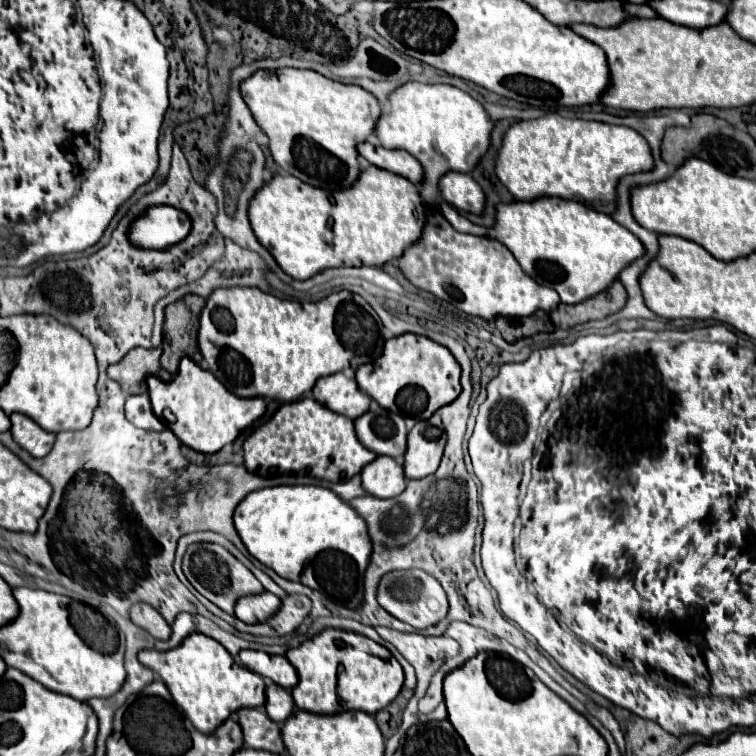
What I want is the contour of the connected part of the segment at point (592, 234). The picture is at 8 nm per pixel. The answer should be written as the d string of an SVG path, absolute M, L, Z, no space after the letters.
M560 198L496 206L496 224L486 232L506 244L526 274L558 292L564 304L578 304L604 292L618 274L644 254L642 242L612 216Z

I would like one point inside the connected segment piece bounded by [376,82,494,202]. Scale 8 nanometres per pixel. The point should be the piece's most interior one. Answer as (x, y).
(444, 128)

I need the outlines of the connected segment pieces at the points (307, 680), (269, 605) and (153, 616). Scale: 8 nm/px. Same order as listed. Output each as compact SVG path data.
M326 628L308 638L298 648L286 652L296 668L300 682L292 690L298 708L316 714L336 714L346 710L378 712L388 706L402 690L404 670L398 660L382 644L340 628Z
M264 590L260 594L242 596L236 602L236 616L242 622L256 624L256 622L266 622L278 608L280 608L280 598Z
M140 602L140 604L132 606L132 610L130 610L130 620L132 620L136 626L144 628L146 632L150 632L150 634L152 634L154 638L158 638L158 640L168 640L170 634L172 634L170 624L168 624L168 622L162 618L162 614L160 614L156 608L152 608L150 604Z

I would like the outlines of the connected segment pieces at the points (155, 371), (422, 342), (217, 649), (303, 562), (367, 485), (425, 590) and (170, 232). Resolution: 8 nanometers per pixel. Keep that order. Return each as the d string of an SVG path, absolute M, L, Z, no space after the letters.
M132 348L118 364L108 366L108 376L116 380L126 394L144 394L148 390L148 376L164 382L172 380L172 374L160 366L160 350L156 348Z
M402 334L386 340L382 356L356 370L356 382L382 408L416 420L428 420L438 408L450 404L462 392L460 364L452 352L418 334Z
M190 634L180 648L158 652L142 650L138 660L154 670L168 686L174 702L190 718L190 722L204 734L214 732L232 712L244 706L262 706L264 696L264 678L248 668L242 668L234 662L228 650L204 634Z
M274 486L248 494L234 514L248 552L286 580L302 582L356 610L364 602L364 572L372 540L366 522L338 494L322 486Z
M378 456L362 470L362 486L368 494L378 498L394 498L406 490L406 476L402 464L390 456Z
M400 570L388 572L378 588L378 602L384 610L388 610L398 620L414 626L416 630L424 630L428 626L436 626L448 614L448 598L444 588L436 578L426 574L424 570Z
M148 206L128 226L128 242L138 250L168 250L182 242L192 228L186 212L172 206Z

